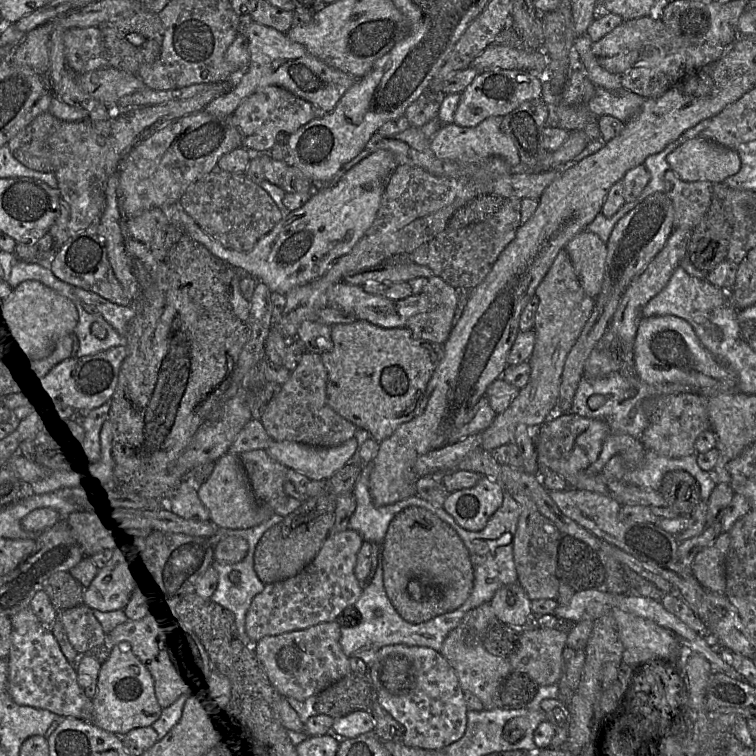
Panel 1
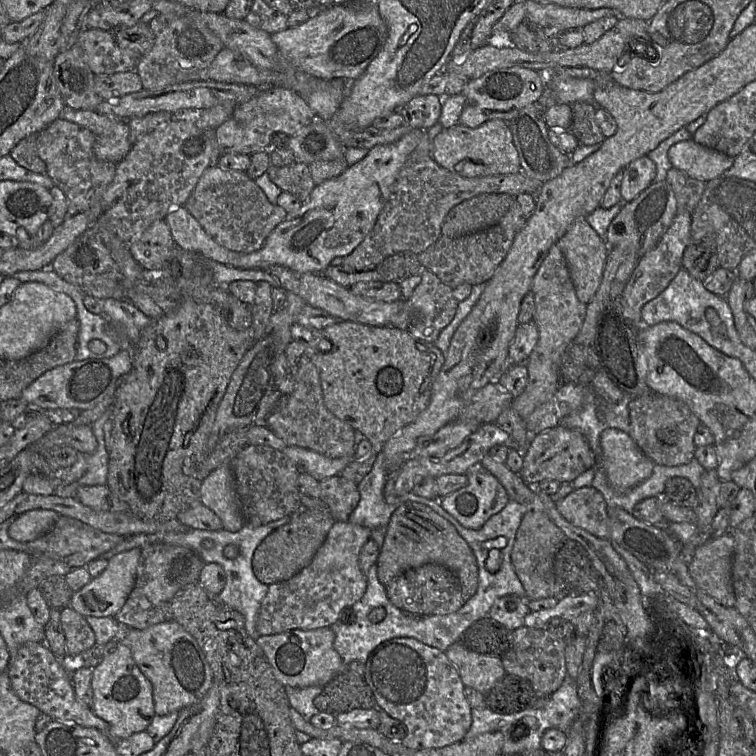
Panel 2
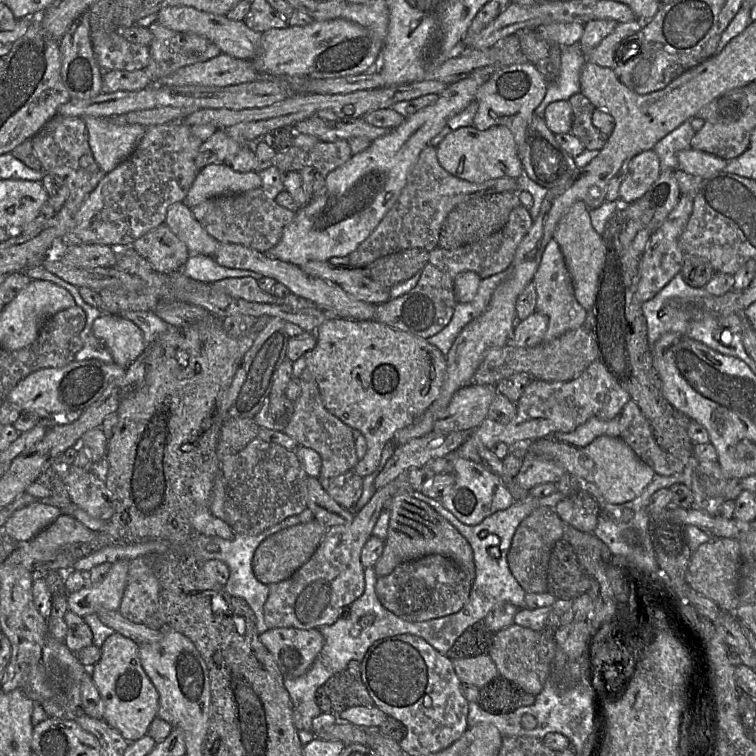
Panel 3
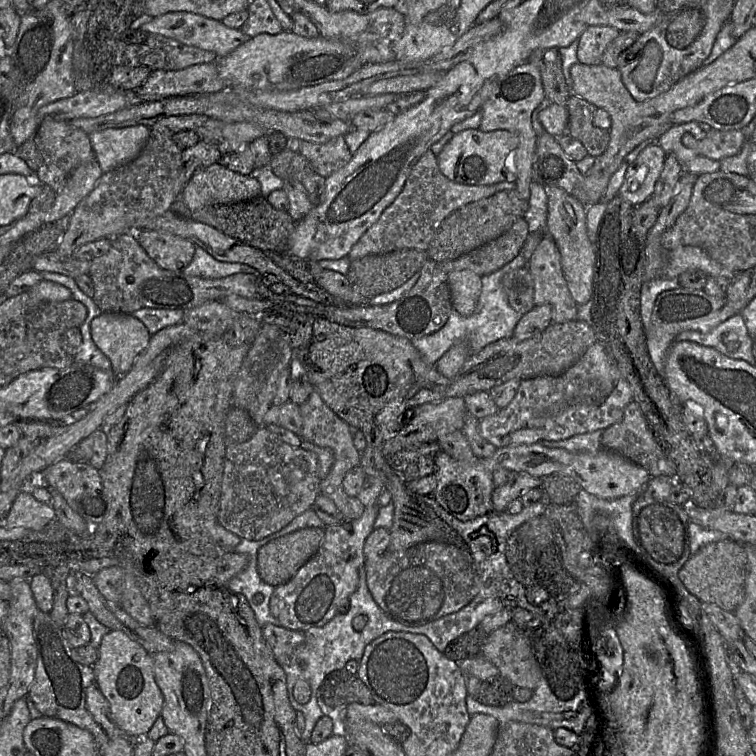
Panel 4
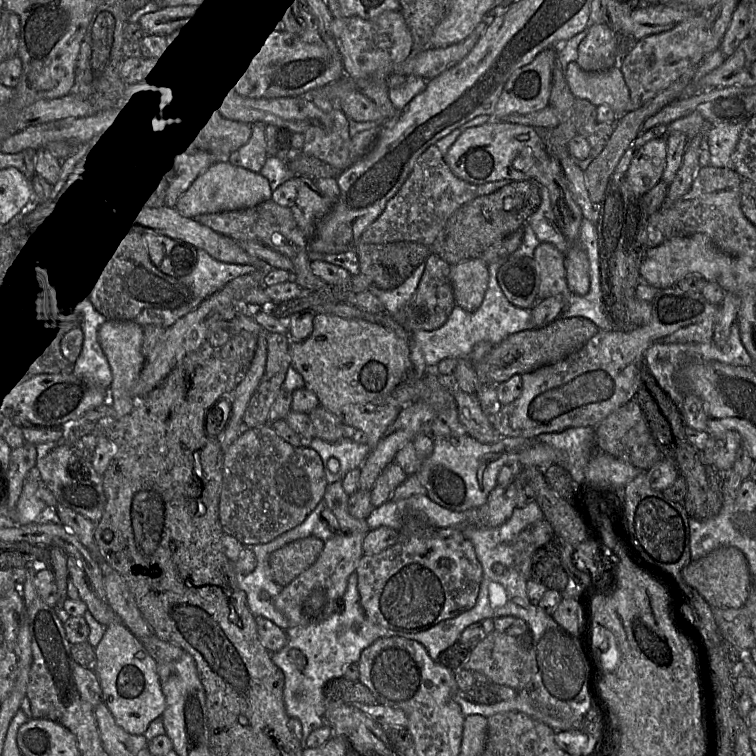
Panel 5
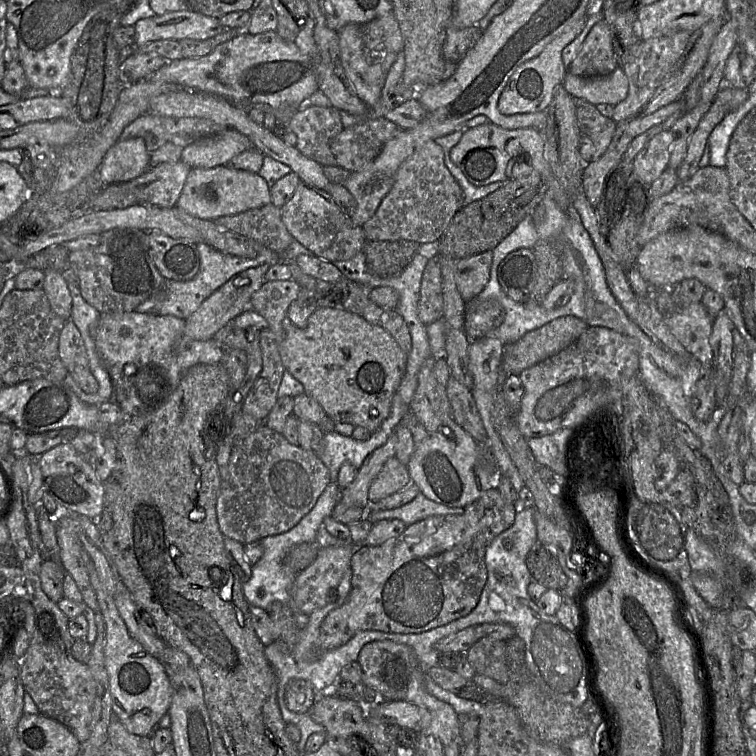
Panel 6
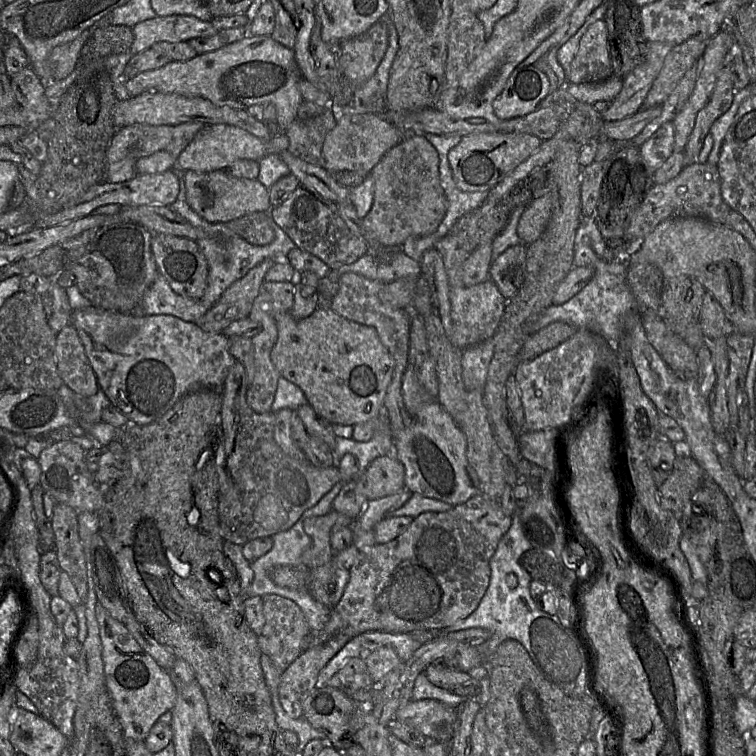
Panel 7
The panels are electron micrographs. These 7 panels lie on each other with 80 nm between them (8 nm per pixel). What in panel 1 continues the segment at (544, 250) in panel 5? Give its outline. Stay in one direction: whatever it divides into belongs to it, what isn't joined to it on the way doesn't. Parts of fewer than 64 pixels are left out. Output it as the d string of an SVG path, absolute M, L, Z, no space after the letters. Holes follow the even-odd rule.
M564 249L555 257L536 288L535 295L539 298L539 305L535 313L536 341L528 360L531 367L530 378L508 408L496 415L492 424L481 433L482 448L489 452L512 443L517 426L525 425L531 430L537 429L558 413L560 382L567 355L576 343L595 304L595 298L586 295L581 287L571 259Z

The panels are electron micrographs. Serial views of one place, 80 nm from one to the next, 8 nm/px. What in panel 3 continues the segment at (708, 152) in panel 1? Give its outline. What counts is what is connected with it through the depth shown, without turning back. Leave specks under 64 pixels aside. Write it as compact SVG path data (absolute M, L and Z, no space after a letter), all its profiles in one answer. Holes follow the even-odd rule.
M692 148L677 152L678 169L701 178L722 172L729 160Z

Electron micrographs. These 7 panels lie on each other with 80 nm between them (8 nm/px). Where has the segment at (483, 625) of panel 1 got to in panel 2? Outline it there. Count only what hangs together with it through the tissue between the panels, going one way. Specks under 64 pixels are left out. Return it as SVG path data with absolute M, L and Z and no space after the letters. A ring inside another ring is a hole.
M459 641L450 645L445 654L457 669L463 684L483 695L506 675L501 657L473 652Z

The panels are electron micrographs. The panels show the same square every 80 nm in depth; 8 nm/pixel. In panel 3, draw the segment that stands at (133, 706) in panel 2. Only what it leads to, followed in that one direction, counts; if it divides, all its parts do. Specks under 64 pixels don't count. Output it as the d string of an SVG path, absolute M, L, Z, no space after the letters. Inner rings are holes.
M114 632L105 640L100 649L100 660L89 669L101 696L102 719L129 743L133 742L147 734L152 721L157 717L159 694L142 668L137 643Z

